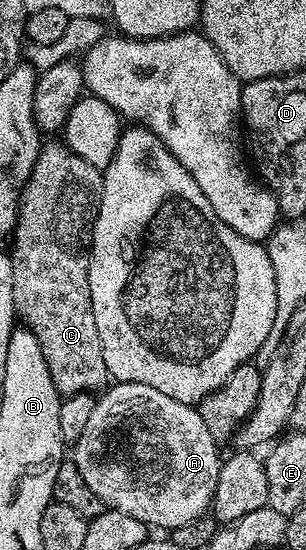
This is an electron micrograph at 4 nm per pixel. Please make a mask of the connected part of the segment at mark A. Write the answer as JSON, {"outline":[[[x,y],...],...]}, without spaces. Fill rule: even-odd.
{"outline":[[[121,381],[104,388],[81,439],[73,442],[73,449],[77,471],[81,471],[81,479],[89,483],[93,495],[100,497],[106,508],[133,515],[133,519],[141,519],[148,527],[156,525],[170,531],[200,520],[211,508],[221,464],[220,446],[209,435],[209,427],[205,427],[196,406],[169,399],[169,395],[145,387],[145,383]]]}

